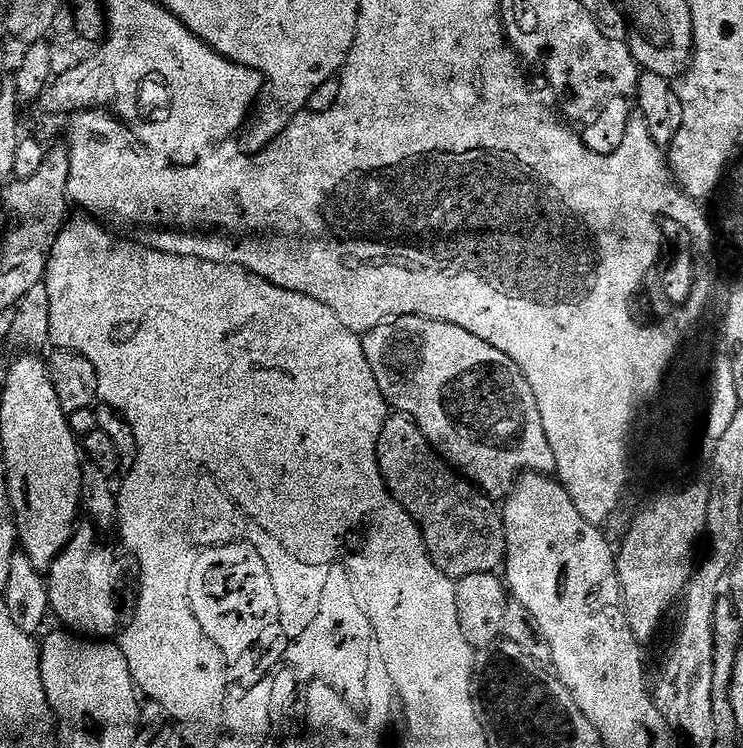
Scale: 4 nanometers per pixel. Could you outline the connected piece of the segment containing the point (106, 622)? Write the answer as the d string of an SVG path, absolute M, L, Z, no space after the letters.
M80 526L73 531L70 542L47 569L48 607L51 615L57 616L64 623L61 625L75 635L112 638L121 627L120 612L116 609L116 564L107 546L100 541L101 533L95 527L87 527Z

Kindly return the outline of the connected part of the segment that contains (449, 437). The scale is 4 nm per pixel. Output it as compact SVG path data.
M421 316L385 320L363 333L362 339L378 390L382 390L389 405L397 413L409 416L440 457L492 501L503 501L516 477L523 473L555 473L554 452L550 450L546 430L542 430L542 414L534 390L530 390L530 382L526 382L522 370L502 350L490 342L482 342L482 338L474 338L462 326Z

